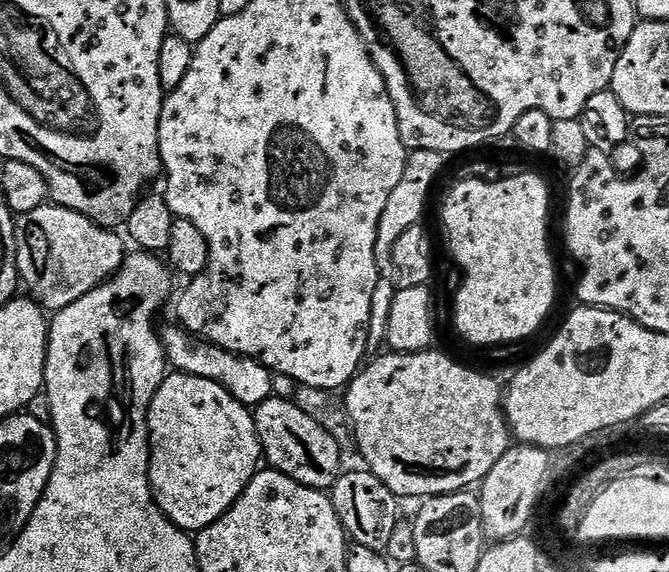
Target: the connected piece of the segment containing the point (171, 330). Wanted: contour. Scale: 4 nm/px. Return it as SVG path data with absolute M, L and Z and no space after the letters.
M178 324L168 326L165 329L163 327L160 333L165 359L175 371L189 373L194 377L218 380L236 401L242 402L247 408L255 408L274 394L274 388L272 388L273 373L256 360L239 356L217 346L217 344L203 340Z

